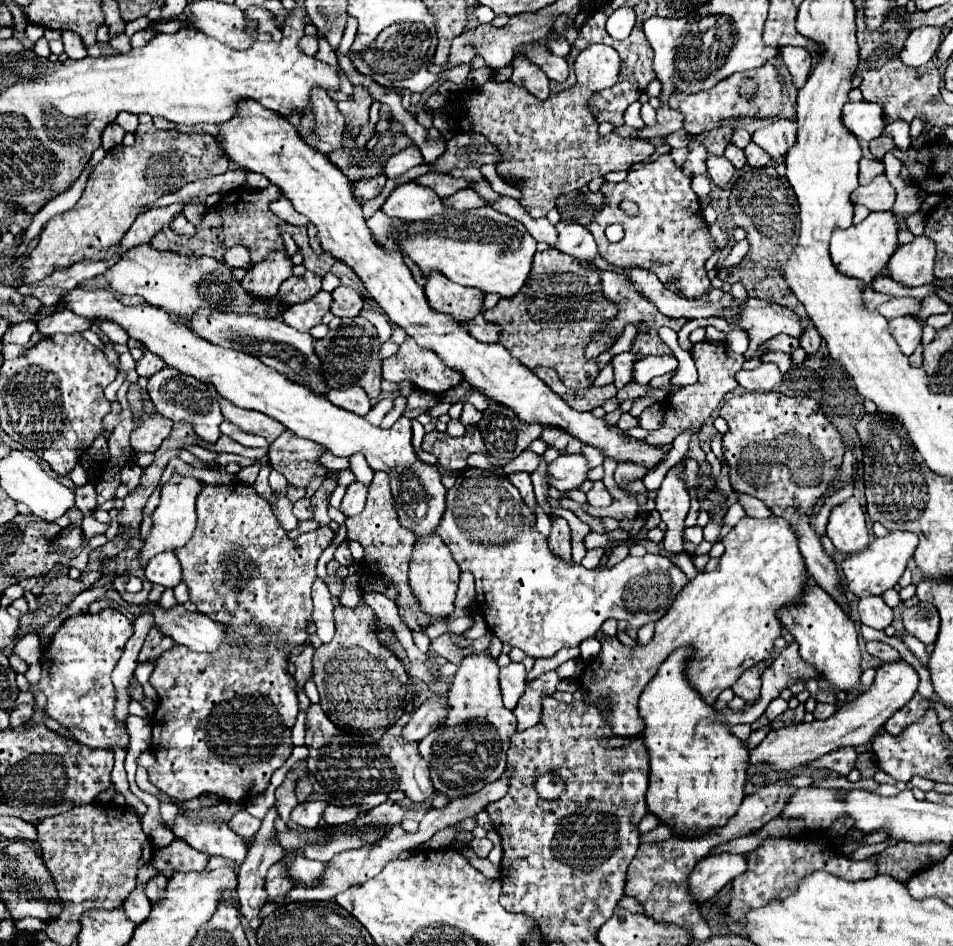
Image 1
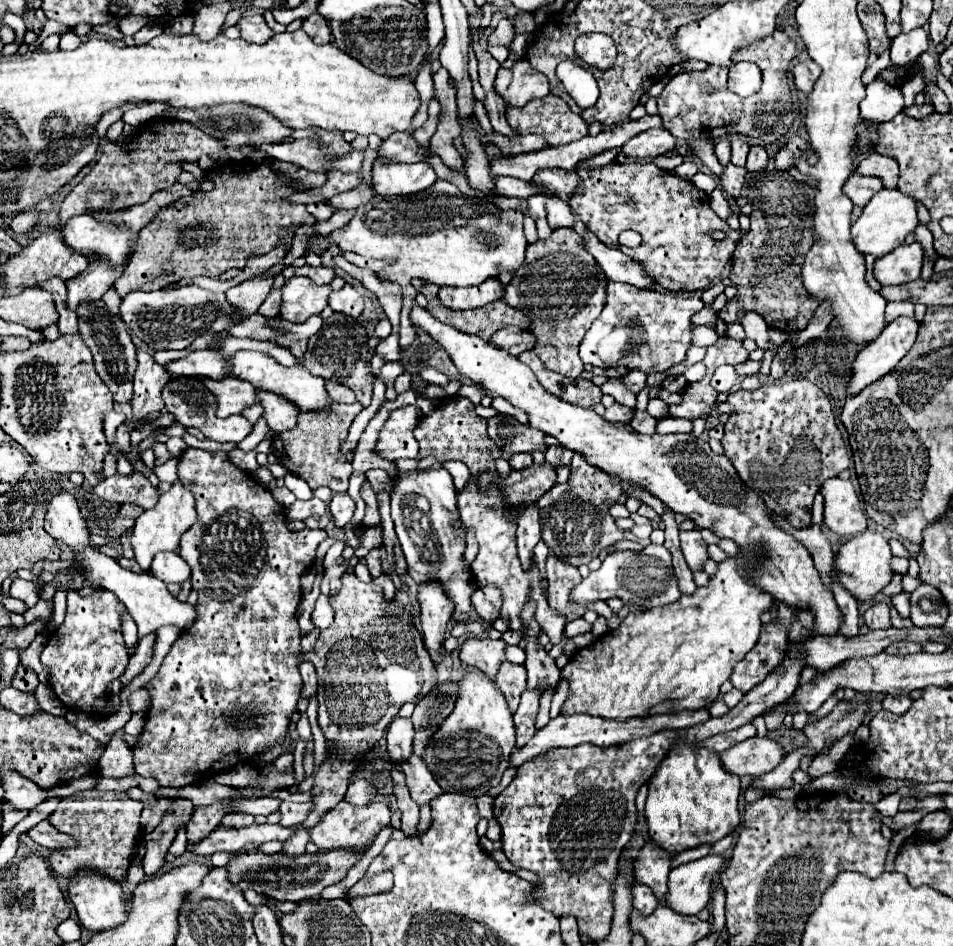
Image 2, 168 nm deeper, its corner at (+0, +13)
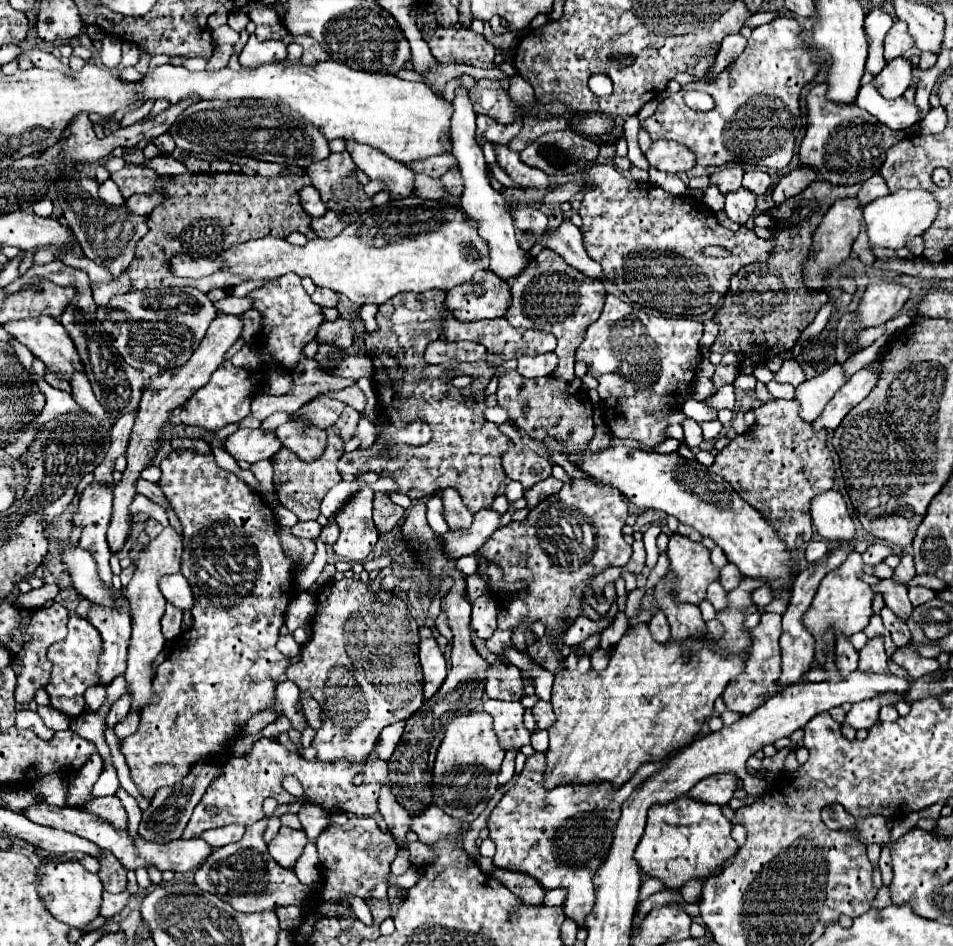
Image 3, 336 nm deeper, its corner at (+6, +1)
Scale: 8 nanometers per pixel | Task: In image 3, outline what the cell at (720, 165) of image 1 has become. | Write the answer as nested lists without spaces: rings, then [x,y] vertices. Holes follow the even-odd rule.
[[[740,188],[738,192],[730,192],[726,196],[724,212],[732,222],[738,222],[740,226],[748,224],[748,220],[754,216],[756,210],[756,194]]]

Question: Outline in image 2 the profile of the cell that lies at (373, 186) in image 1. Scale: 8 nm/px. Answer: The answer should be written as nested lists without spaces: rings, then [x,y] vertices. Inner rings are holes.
[[[362,182],[358,184],[356,188],[352,190],[346,190],[342,194],[336,194],[330,202],[336,206],[336,208],[344,208],[344,210],[350,210],[350,208],[358,208],[360,204],[366,204],[372,196],[374,196],[374,186],[368,184],[368,182]]]

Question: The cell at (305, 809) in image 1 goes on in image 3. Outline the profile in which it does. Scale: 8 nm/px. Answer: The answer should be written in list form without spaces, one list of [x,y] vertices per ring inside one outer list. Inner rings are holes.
[[[282,826],[278,836],[268,844],[270,856],[284,868],[294,868],[294,864],[298,862],[302,848],[306,846],[308,838],[304,834],[304,830],[292,830],[288,826]]]

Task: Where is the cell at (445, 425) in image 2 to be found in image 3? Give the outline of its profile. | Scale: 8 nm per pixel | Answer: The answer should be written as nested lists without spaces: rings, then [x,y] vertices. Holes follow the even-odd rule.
[[[404,292],[388,300],[378,308],[376,334],[364,332],[366,354],[372,358],[376,374],[372,376],[374,388],[378,394],[378,420],[404,428],[414,418],[426,418],[432,426],[432,440],[426,446],[408,446],[396,444],[384,446],[382,438],[374,440],[368,448],[358,448],[338,462],[340,474],[364,474],[376,472],[380,476],[390,476],[398,488],[394,492],[408,494],[412,500],[422,500],[432,496],[438,490],[454,488],[466,508],[476,514],[480,508],[490,508],[494,494],[498,492],[502,480],[506,478],[502,470],[502,456],[508,450],[510,438],[498,430],[498,424],[484,418],[484,390],[494,376],[490,362],[484,358],[480,362],[450,362],[444,366],[430,366],[424,362],[424,350],[430,342],[478,342],[486,346],[488,354],[502,356],[502,362],[516,360],[520,356],[536,356],[554,352],[556,338],[554,334],[540,330],[514,328],[506,318],[480,320],[480,322],[460,322],[456,320],[444,304],[446,292]],[[456,376],[472,376],[474,382],[468,388],[456,388],[450,384]],[[462,392],[472,392],[480,396],[480,402],[474,408],[466,408],[462,402]]]

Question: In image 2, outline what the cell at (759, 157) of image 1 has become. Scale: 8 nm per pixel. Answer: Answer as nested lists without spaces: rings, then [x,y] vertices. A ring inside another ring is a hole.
[[[750,146],[746,168],[750,172],[758,172],[758,170],[764,170],[766,164],[768,164],[768,152],[762,146]]]

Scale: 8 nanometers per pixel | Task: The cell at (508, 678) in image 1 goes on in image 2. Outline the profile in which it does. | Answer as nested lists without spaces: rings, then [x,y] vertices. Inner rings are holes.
[[[504,660],[496,674],[496,686],[508,700],[508,706],[512,712],[516,712],[520,694],[526,690],[526,668],[522,664],[514,664],[510,660]]]

